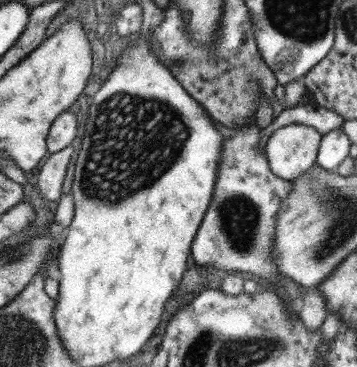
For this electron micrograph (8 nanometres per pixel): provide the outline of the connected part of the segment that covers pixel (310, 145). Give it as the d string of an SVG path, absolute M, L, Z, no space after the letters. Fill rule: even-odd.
M290 123L270 133L264 144L269 169L284 180L293 180L314 165L320 134L313 128Z

